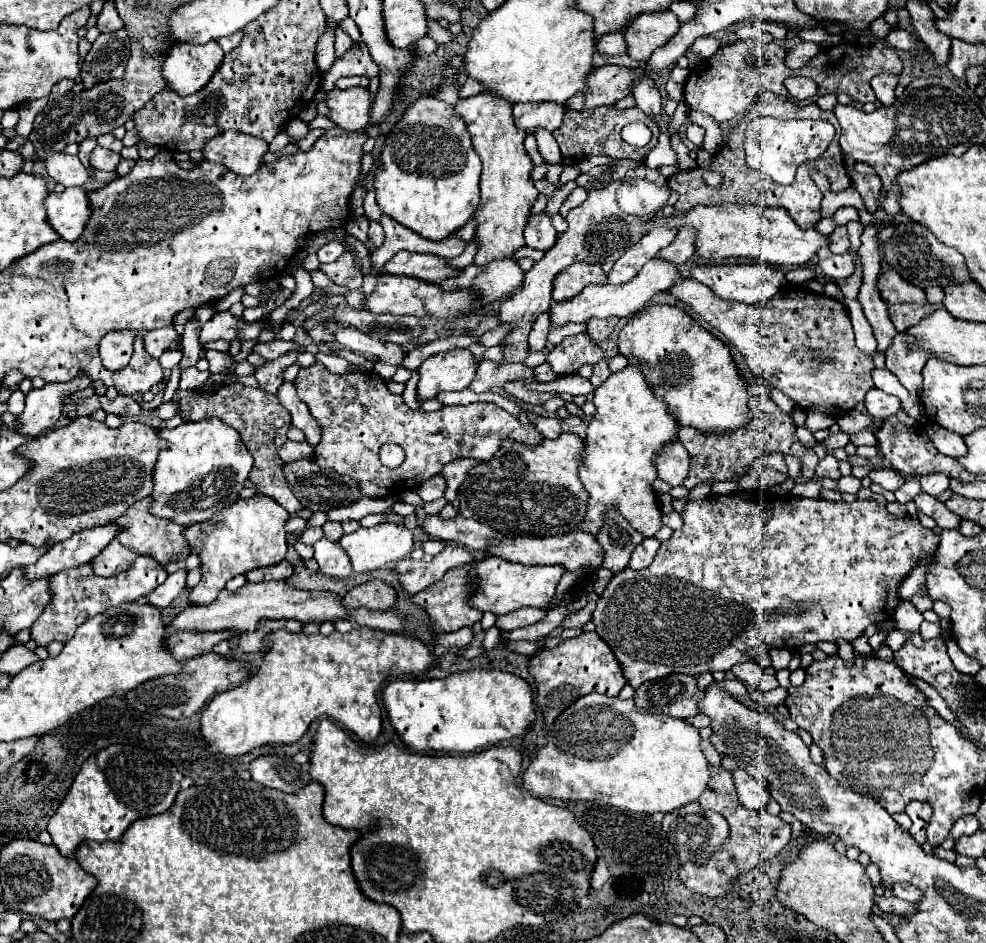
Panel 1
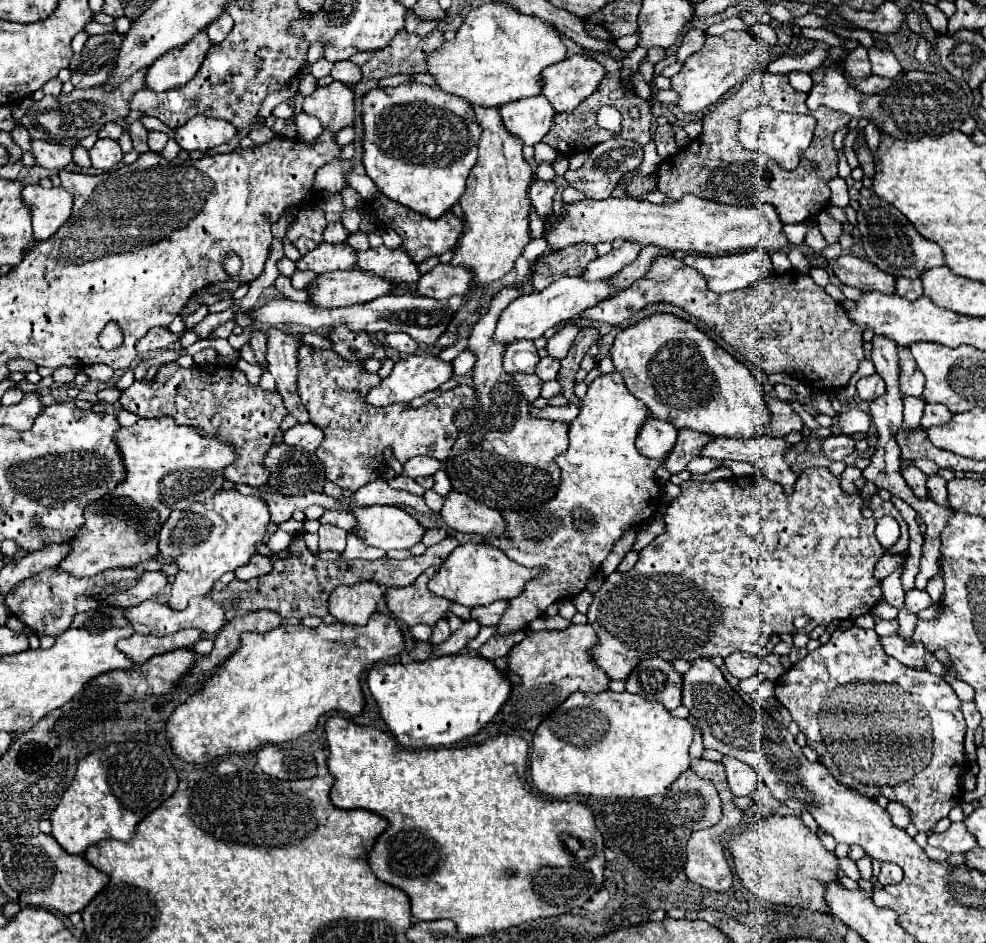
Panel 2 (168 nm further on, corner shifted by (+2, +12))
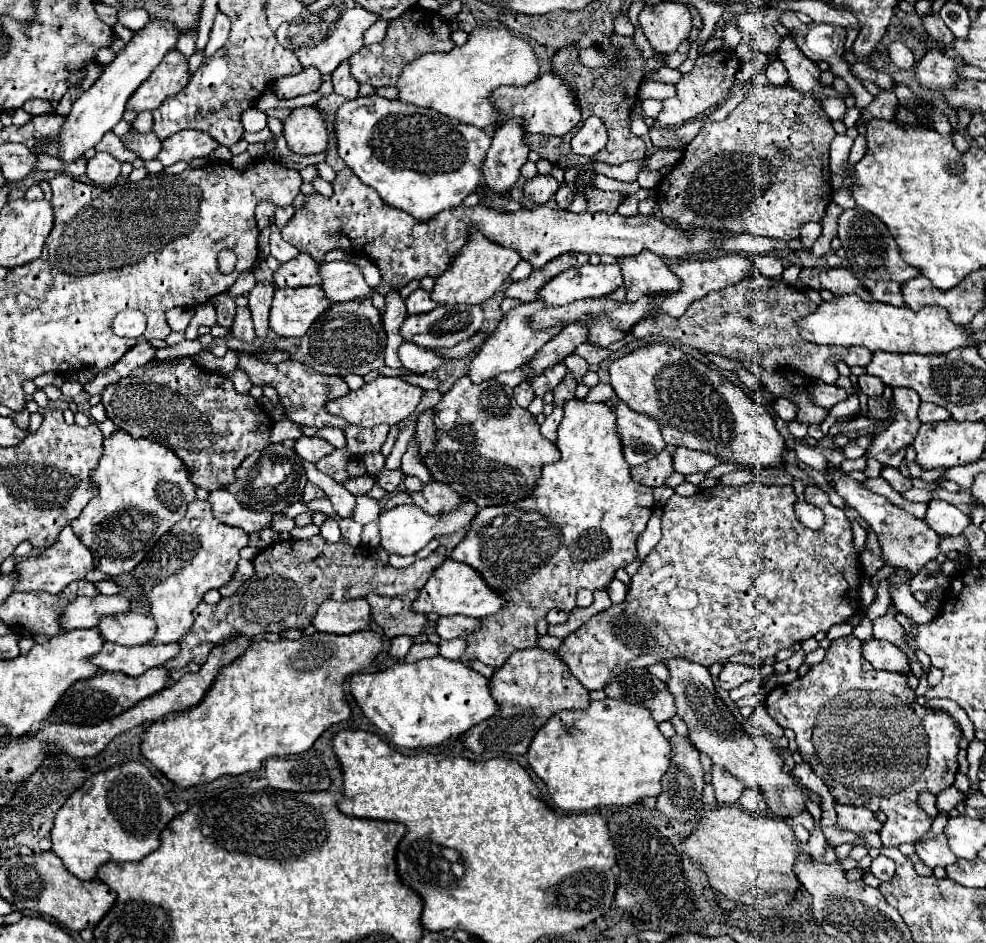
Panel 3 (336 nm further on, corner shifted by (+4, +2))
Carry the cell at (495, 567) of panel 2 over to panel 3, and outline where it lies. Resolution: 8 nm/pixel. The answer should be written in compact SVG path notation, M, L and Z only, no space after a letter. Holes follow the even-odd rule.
M446 558L444 564L436 568L436 572L430 576L426 586L420 590L420 596L416 598L416 602L412 604L414 612L426 612L426 614L434 612L438 616L462 614L472 618L484 618L484 616L496 614L500 608L504 608L504 598L500 596L500 592L496 592L494 588L488 588L488 584L480 580L480 572L476 572L472 566L460 564L452 558Z

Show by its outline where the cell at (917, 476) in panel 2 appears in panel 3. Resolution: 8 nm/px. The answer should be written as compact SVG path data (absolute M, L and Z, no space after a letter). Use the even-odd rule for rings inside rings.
M882 468L880 476L896 490L896 492L906 492L908 490L908 482L902 482L902 474L896 468Z

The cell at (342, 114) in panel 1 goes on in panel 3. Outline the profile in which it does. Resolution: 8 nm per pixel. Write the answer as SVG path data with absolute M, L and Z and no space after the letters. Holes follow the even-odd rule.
M314 106L294 108L284 120L284 138L296 154L318 154L328 146L324 112Z

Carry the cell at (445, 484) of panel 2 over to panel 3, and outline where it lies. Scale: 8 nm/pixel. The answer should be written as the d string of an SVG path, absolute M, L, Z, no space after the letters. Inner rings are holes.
M410 440L408 450L406 450L406 454L402 456L402 468L404 468L404 472L408 472L410 476L418 476L424 484L428 484L428 482L434 480L432 474L428 472L428 468L426 468L424 464L420 464L420 460L416 458L416 442L414 442L414 440Z

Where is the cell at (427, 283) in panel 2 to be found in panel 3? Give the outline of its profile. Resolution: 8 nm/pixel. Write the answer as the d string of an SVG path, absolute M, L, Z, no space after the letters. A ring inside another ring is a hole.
M418 288L414 290L408 298L406 298L406 308L408 308L408 314L422 314L422 312L430 312L434 310L436 302L430 300L430 292Z

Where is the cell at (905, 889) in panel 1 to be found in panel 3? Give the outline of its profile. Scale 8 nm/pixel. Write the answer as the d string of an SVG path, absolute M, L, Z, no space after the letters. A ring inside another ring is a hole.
M880 854L876 860L872 860L872 866L870 866L870 872L872 872L880 882L892 880L892 876L896 874L894 870L896 870L896 868L894 868L894 862L892 862L890 858L882 856L882 854Z

